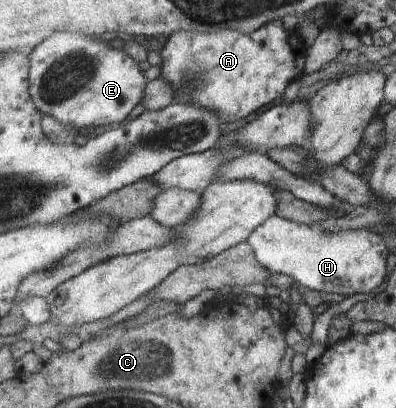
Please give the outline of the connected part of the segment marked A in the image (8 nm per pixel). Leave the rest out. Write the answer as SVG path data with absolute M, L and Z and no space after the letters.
M280 20L268 22L251 34L235 29L225 29L209 34L179 30L177 34L171 36L169 44L163 49L163 64L160 67L163 76L174 84L177 100L209 109L220 115L223 123L241 122L241 118L277 100L285 92L287 84L303 72L303 58L301 58L301 66L297 68L299 58L295 56L295 50L289 46L287 36L289 34Z

